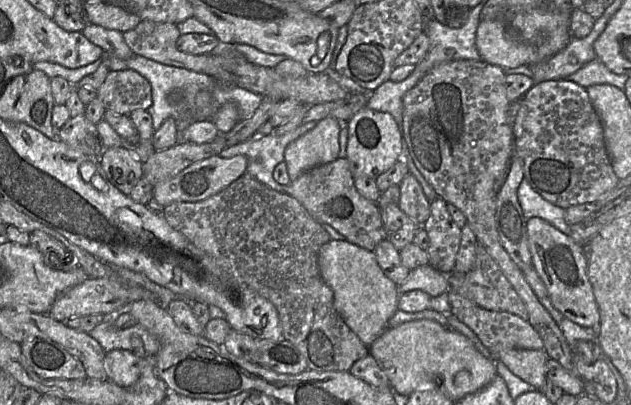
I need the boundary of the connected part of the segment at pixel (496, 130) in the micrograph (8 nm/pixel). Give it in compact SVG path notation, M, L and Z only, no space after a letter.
M454 60L432 68L403 97L403 120L401 132L410 157L425 180L433 187L446 204L456 206L466 217L467 225L488 254L496 261L501 271L524 302L529 322L540 335L548 358L557 361L563 368L574 372L573 353L556 322L542 306L527 283L523 272L512 261L502 246L496 229L495 184L514 156L514 136L510 126L506 97L505 70L483 60Z

